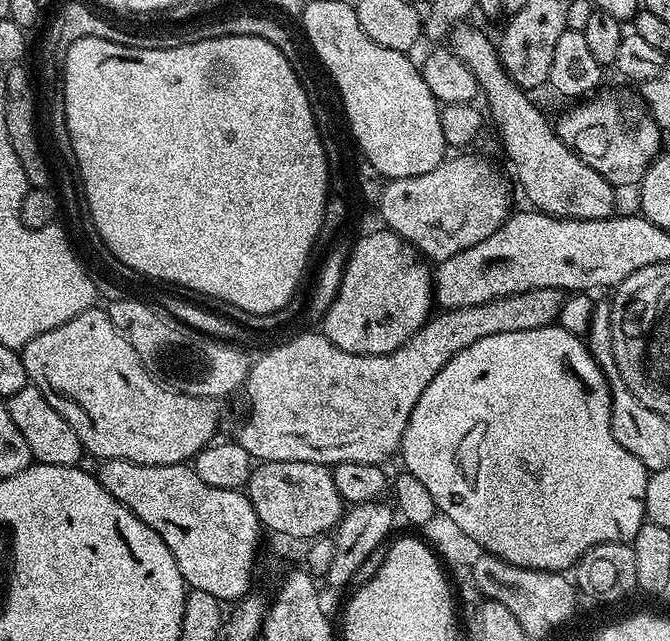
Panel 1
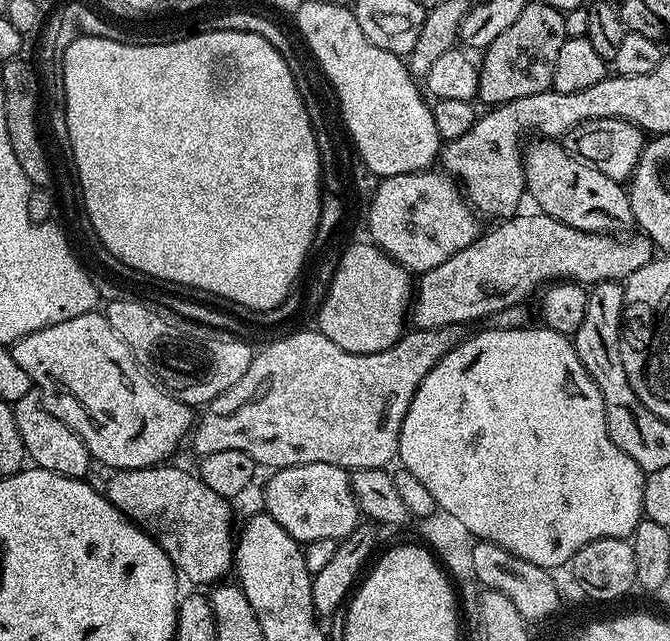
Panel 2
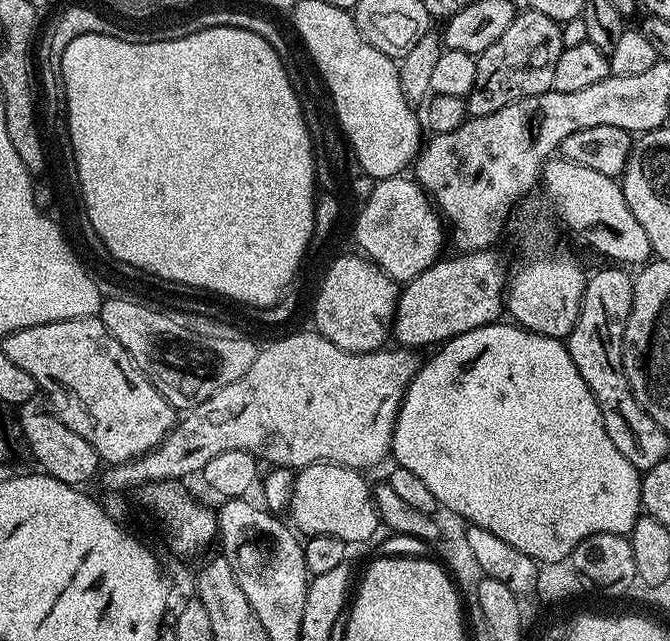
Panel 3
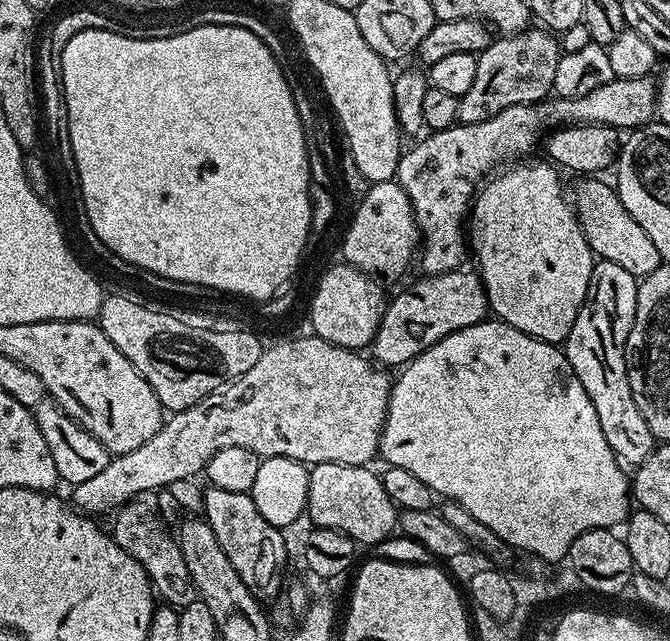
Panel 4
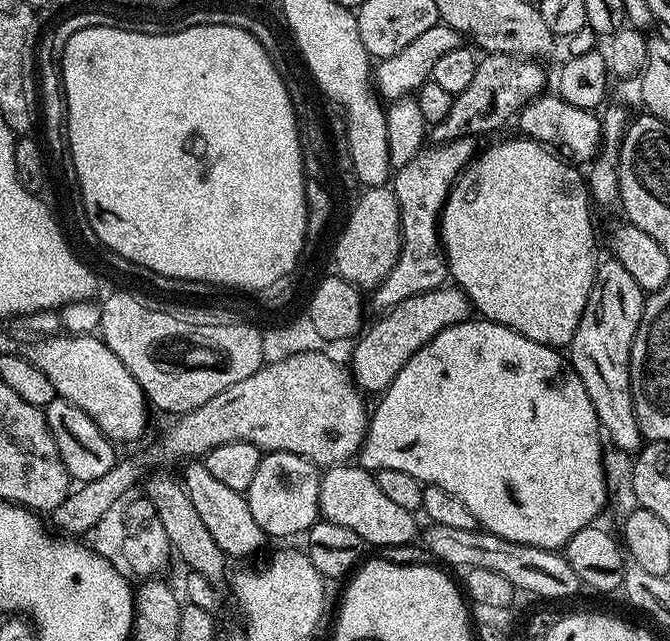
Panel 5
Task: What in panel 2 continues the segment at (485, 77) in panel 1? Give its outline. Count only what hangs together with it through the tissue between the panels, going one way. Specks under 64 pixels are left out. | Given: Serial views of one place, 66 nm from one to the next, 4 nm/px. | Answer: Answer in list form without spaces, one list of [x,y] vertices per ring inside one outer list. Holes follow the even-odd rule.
[[[536,138],[532,145],[525,147],[522,152],[522,163],[524,166],[524,187],[527,195],[532,196],[532,200],[537,204],[539,211],[543,215],[554,218],[566,226],[574,226],[574,230],[583,232],[593,232],[603,236],[616,236],[624,234],[633,227],[632,207],[628,197],[627,187],[621,181],[614,178],[606,178],[594,166],[583,164],[578,157],[569,154],[563,143],[552,138]]]

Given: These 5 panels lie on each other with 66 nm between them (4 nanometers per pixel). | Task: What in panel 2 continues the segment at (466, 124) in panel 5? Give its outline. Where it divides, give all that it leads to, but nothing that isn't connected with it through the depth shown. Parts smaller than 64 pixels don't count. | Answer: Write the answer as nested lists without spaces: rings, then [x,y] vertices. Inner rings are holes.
[[[530,2],[518,19],[503,34],[498,34],[490,47],[483,49],[484,64],[479,65],[480,85],[476,91],[479,103],[484,106],[508,104],[530,94],[547,92],[552,88],[554,62],[558,50],[566,39],[564,13],[543,2]]]

